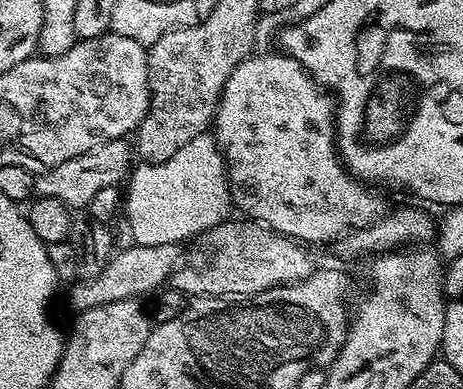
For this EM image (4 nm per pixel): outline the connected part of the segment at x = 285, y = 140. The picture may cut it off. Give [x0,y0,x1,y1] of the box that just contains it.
[212,54,388,245]

